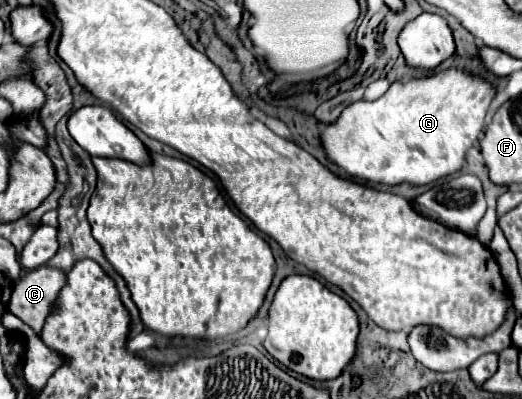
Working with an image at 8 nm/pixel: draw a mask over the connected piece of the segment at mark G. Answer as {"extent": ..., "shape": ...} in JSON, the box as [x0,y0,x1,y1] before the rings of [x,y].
{"extent":[321,68,495,184],"shape":[[[461,68],[439,70],[431,76],[411,78],[409,82],[393,82],[389,90],[377,100],[357,100],[349,104],[337,122],[323,130],[321,140],[329,158],[341,166],[349,176],[363,178],[377,184],[429,184],[443,176],[461,170],[465,152],[477,144],[485,126],[485,116],[495,98],[495,86],[477,74]]]}

